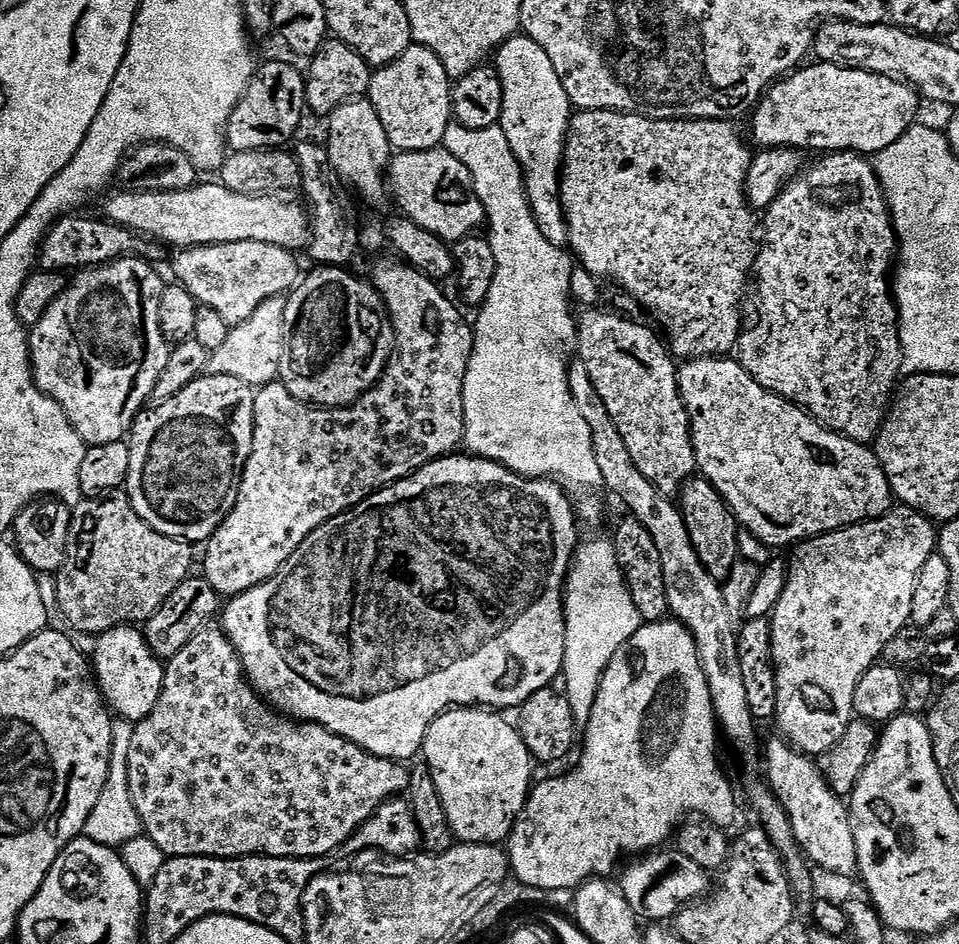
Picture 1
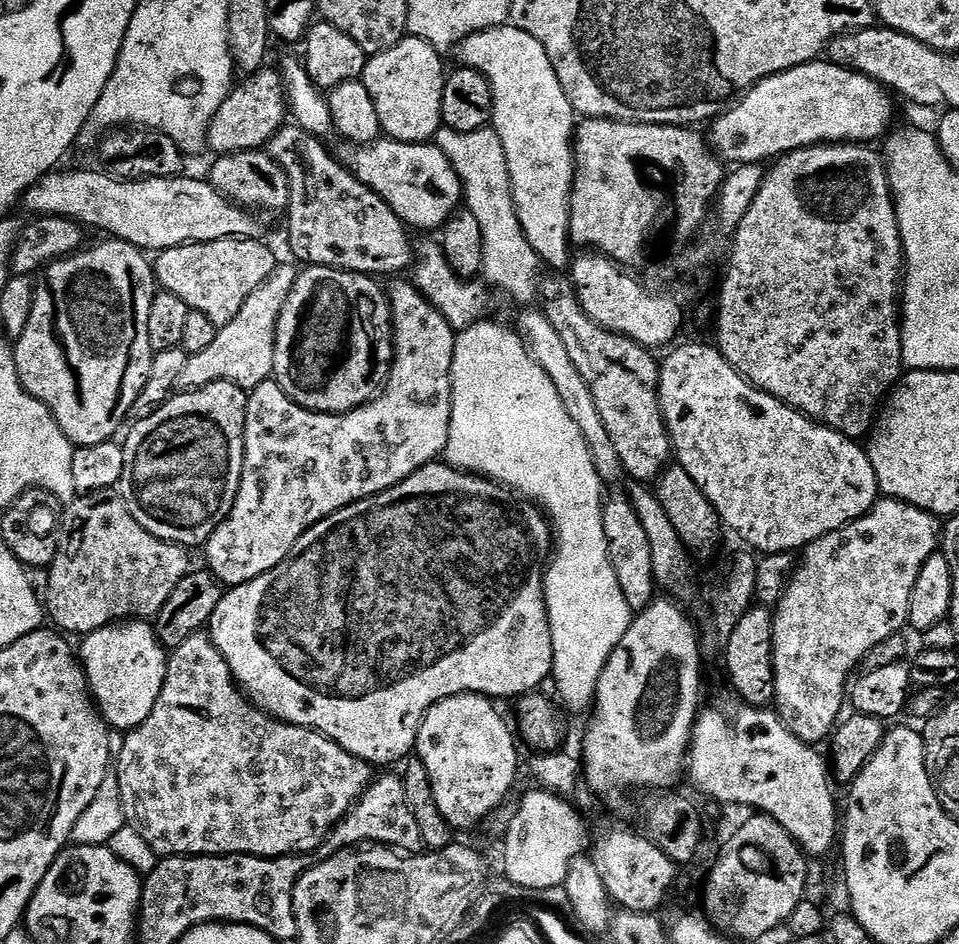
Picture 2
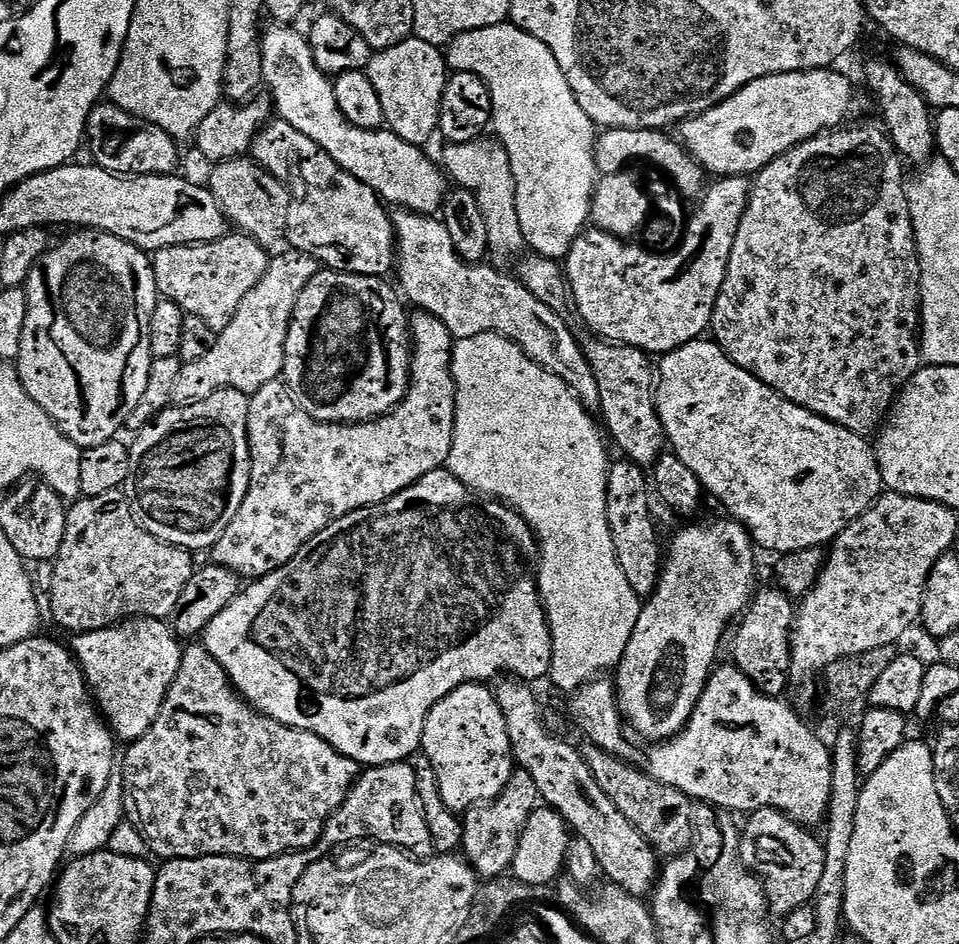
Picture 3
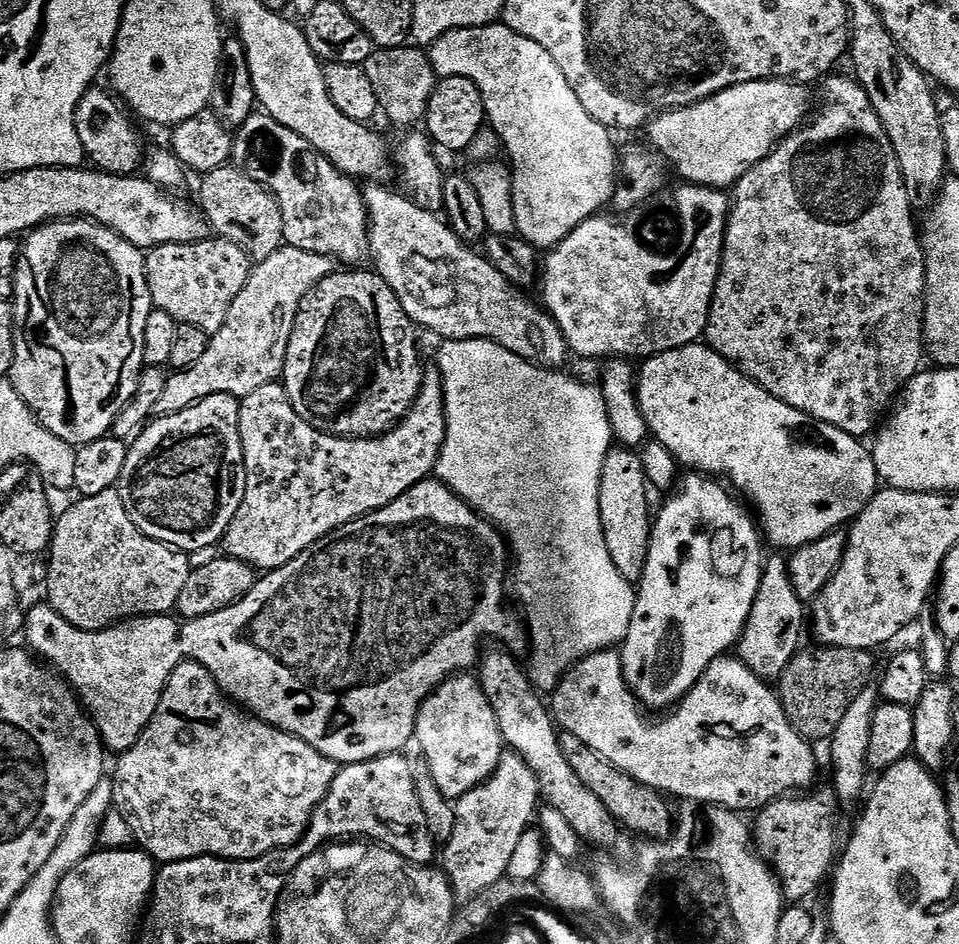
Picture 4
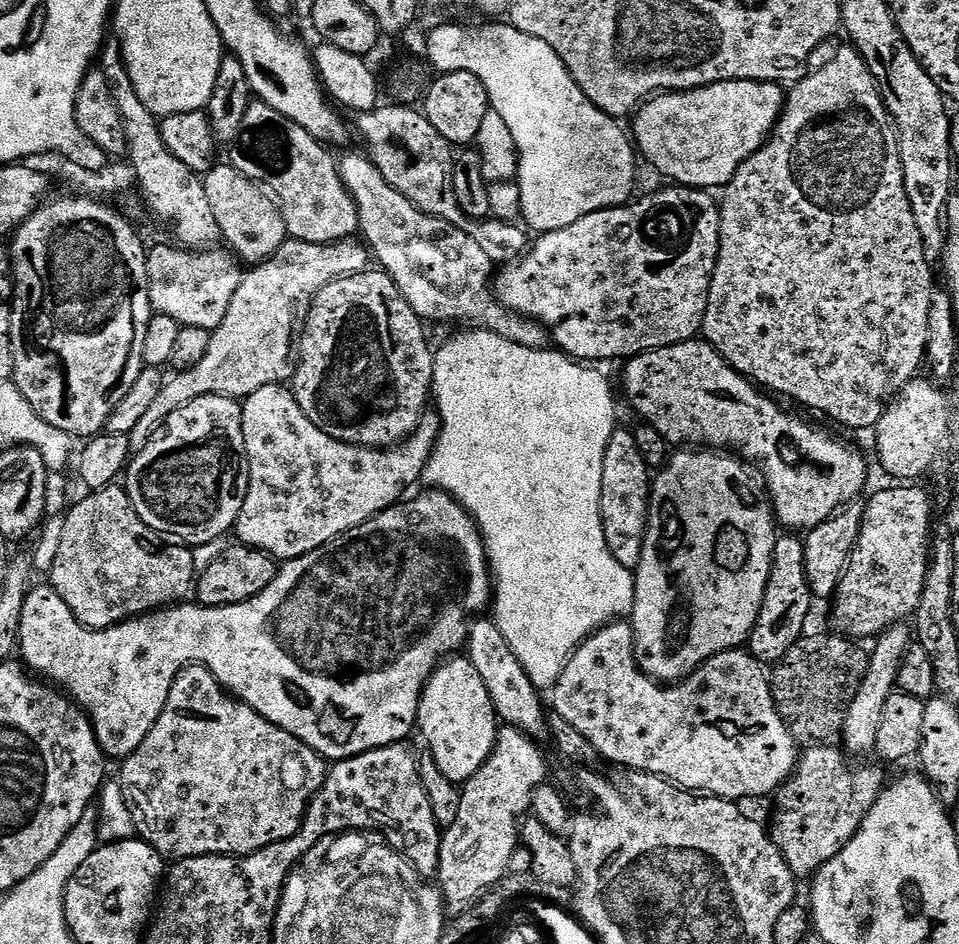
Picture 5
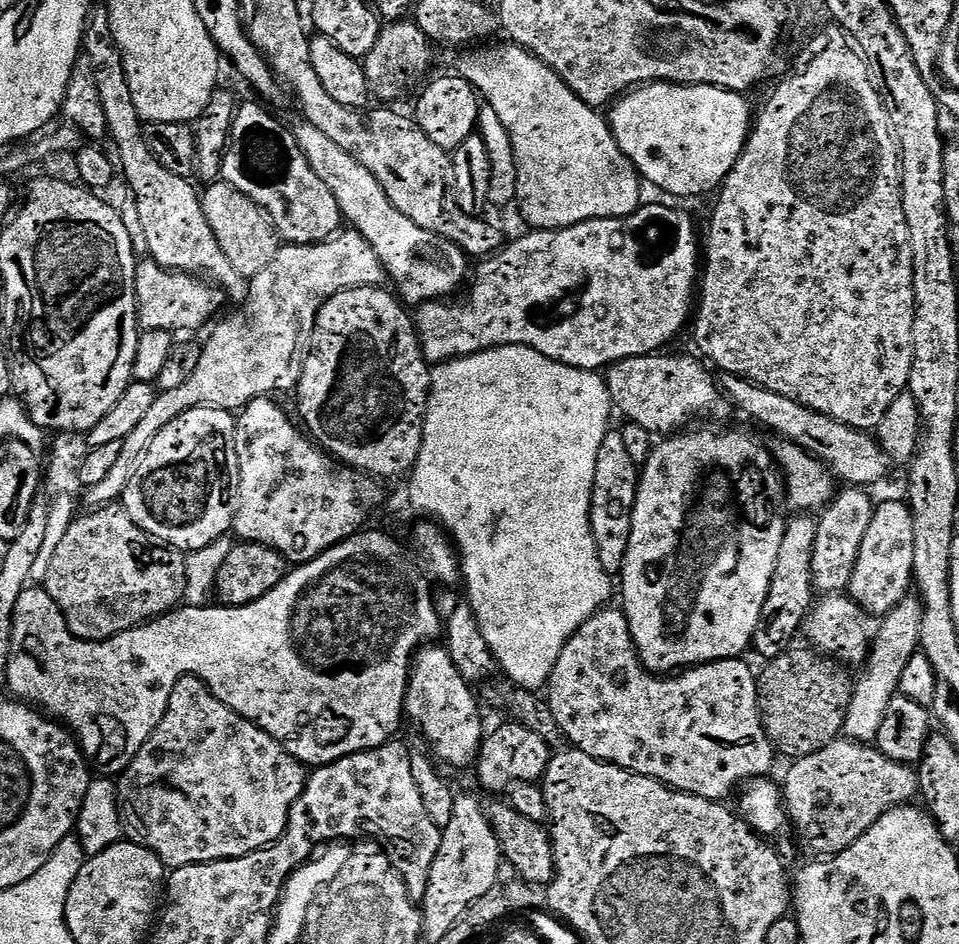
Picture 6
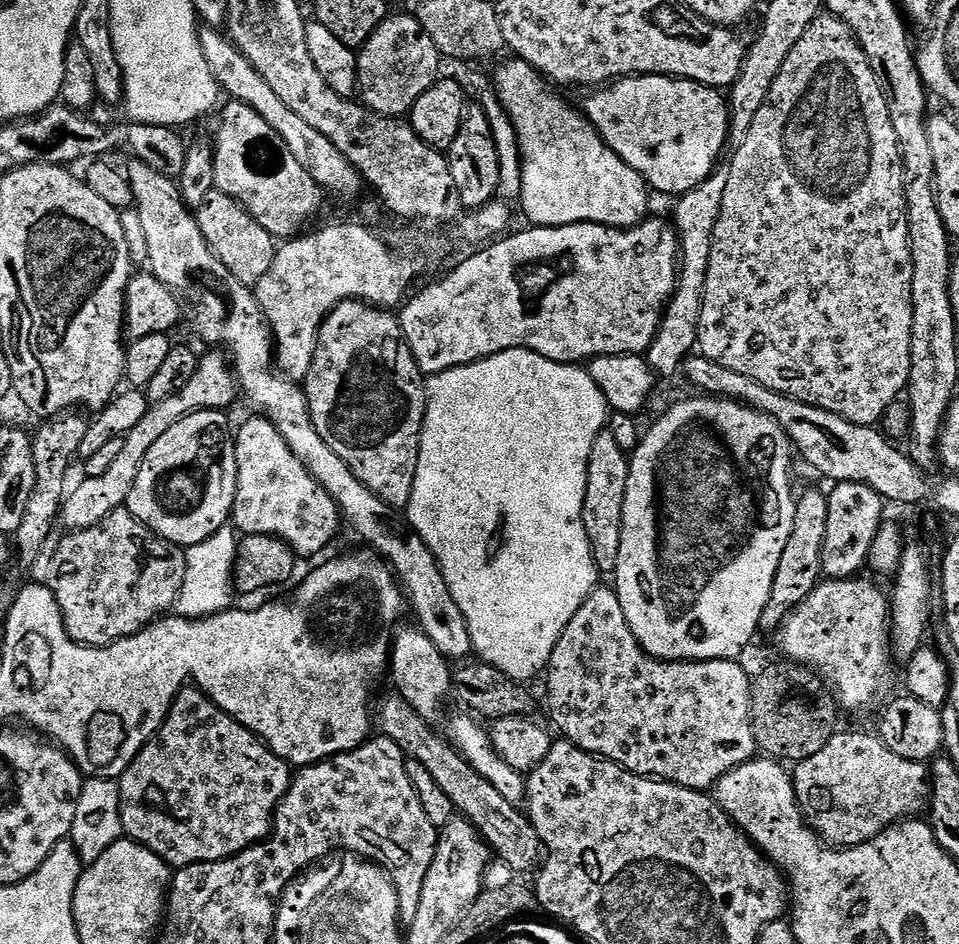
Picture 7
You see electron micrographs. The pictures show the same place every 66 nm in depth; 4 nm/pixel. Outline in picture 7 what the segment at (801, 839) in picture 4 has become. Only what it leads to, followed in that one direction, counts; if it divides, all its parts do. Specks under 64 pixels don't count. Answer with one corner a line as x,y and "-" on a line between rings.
837,731
832,736
826,746
819,750
818,754
813,757
797,763
794,768
794,783
796,785
796,803
799,804
803,819
809,828
820,837
821,841
827,842
829,845
838,848
853,848
856,844
864,844
868,840
873,840
884,829
889,828
891,824
899,824
902,820
916,818
921,815
920,811
927,809
930,804
930,768
927,763
918,760
907,760
906,758
898,758
898,754
894,754
894,750
890,750
880,740
879,735
868,732
842,732

